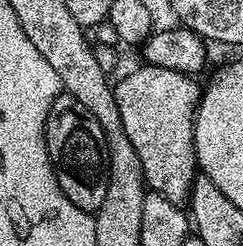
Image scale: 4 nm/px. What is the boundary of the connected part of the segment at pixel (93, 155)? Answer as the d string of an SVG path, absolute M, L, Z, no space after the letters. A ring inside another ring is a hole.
M62 94L55 102L44 127L48 157L54 166L58 186L83 212L95 213L106 198L108 185L108 148L104 144L102 126L71 96Z

